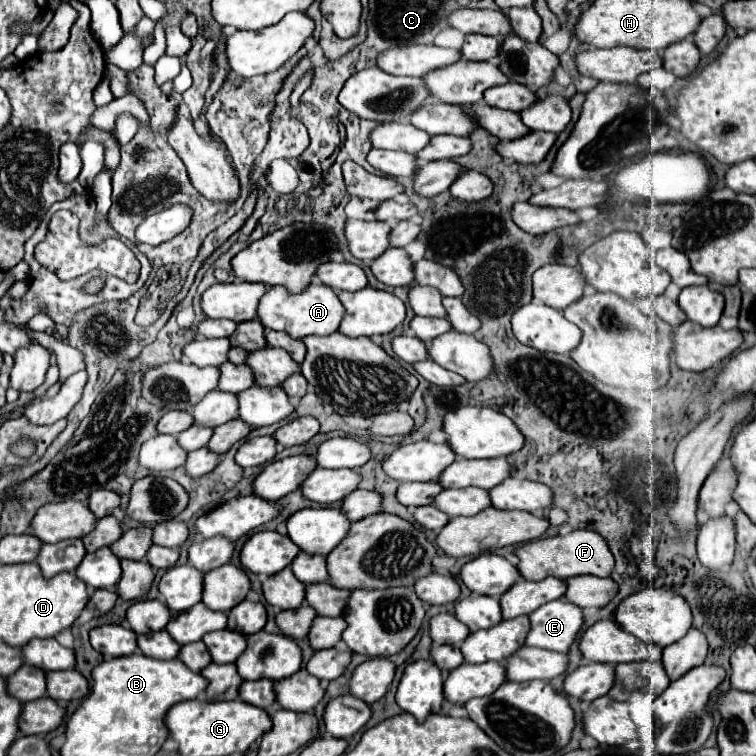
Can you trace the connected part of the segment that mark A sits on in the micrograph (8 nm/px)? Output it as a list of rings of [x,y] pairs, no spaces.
[[[316,282],[310,284],[302,294],[290,294],[282,286],[270,286],[258,306],[258,318],[264,324],[264,328],[284,330],[292,338],[304,338],[308,334],[332,334],[338,330],[342,316],[344,316],[344,308],[336,292]]]

